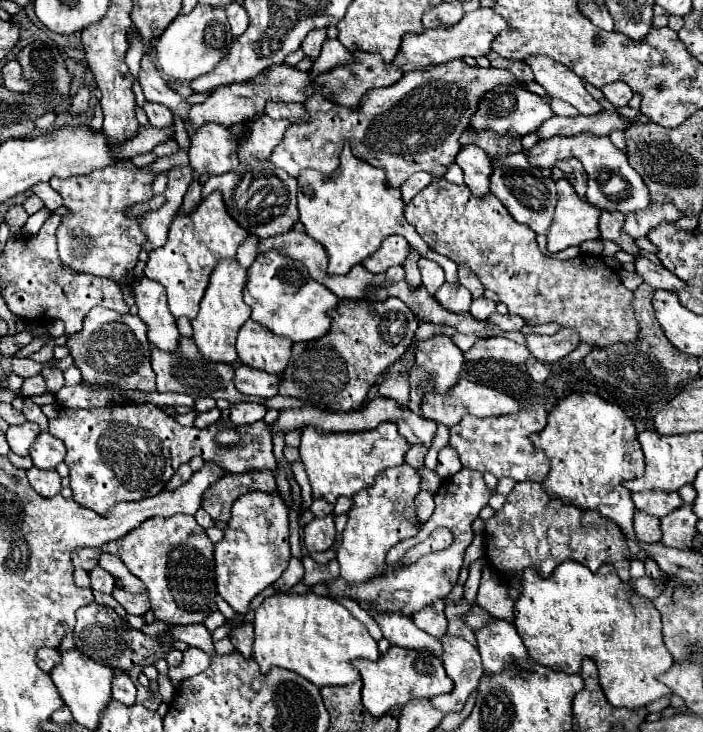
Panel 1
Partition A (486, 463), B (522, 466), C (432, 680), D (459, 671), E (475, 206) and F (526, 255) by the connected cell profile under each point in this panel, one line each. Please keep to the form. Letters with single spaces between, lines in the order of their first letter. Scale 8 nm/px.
A B
C
D
E F

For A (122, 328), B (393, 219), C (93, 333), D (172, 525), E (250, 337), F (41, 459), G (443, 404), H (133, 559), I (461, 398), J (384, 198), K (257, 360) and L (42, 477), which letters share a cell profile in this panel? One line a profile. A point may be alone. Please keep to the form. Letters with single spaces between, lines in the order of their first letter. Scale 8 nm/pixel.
A C
B J
D H
E K
F
G I
L

